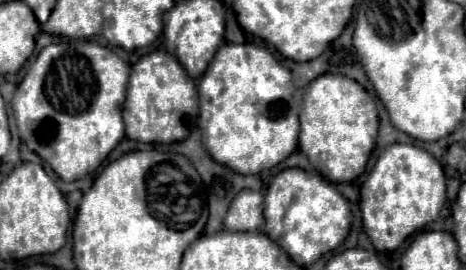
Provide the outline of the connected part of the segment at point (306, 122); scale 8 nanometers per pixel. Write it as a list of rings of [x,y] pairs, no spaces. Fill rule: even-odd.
[[[331,73],[317,77],[305,91],[299,121],[301,121],[299,149],[303,155],[309,157],[309,163],[313,165],[315,171],[319,171],[323,177],[327,177],[333,183],[349,183],[365,171],[365,165],[375,147],[379,119],[371,95],[355,79],[349,79],[345,75],[331,75]]]

